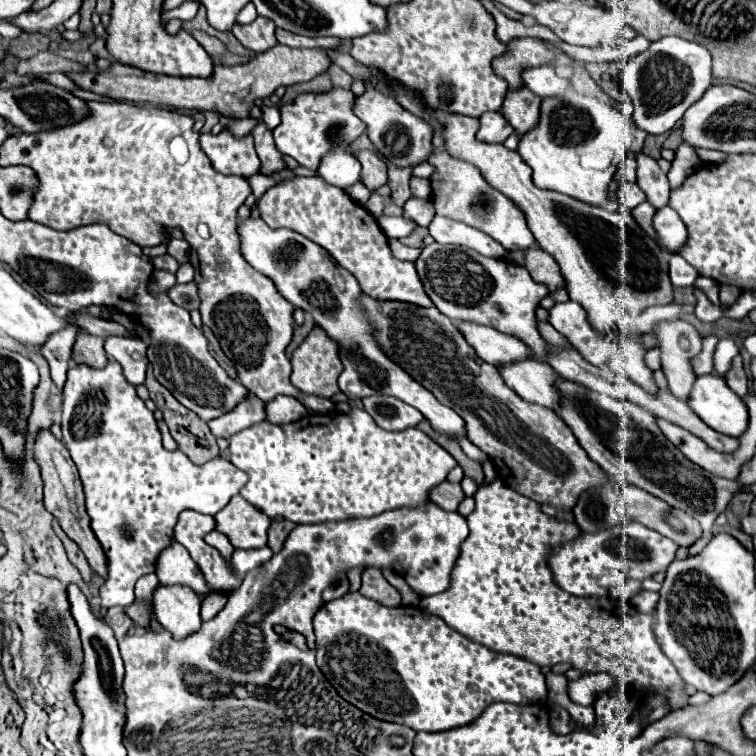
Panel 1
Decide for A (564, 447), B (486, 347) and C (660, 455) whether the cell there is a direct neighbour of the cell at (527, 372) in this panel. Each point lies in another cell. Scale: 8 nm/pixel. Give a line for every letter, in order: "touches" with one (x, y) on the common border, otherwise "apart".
A: touches (520, 395)
B: touches (512, 362)
C: touches (557, 392)

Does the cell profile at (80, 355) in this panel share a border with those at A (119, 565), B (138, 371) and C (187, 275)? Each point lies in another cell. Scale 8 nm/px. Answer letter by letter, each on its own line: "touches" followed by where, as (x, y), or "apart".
A: touches (92, 367)
B: touches (105, 350)
C: apart

